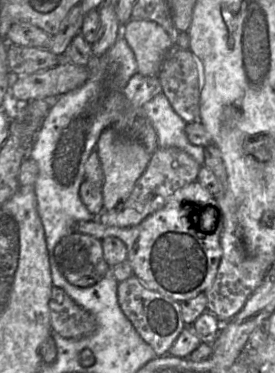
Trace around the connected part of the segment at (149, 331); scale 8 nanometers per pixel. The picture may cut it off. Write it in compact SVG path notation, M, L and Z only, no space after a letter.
M135 275L118 283L118 303L136 332L153 349L157 357L169 354L169 350L186 325L181 315L180 303L149 290Z

